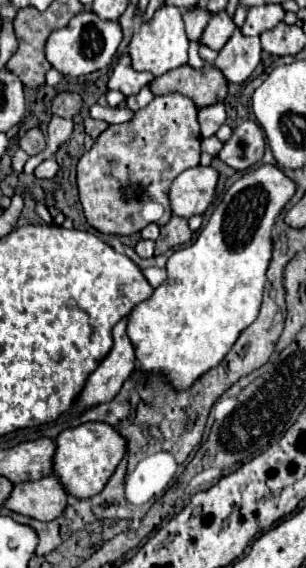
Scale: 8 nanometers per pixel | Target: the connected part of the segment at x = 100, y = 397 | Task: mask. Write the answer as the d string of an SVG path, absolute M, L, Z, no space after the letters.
M126 317L114 327L114 345L102 359L96 371L88 377L84 389L76 399L76 407L96 407L116 397L122 383L130 377L136 365L134 347L126 335Z

